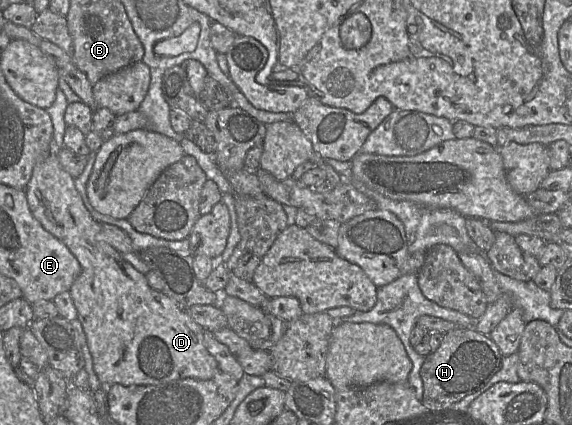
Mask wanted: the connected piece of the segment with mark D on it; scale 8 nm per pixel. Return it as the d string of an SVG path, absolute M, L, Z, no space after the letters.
M57 151L35 165L25 193L33 216L68 247L81 266L81 273L69 293L86 335L94 371L103 386L166 385L185 378L209 380L220 371L218 362L204 346L205 329L175 301L163 292L152 289L145 275L102 239L100 224L104 223L94 220L85 207L76 189L75 179L61 167Z

